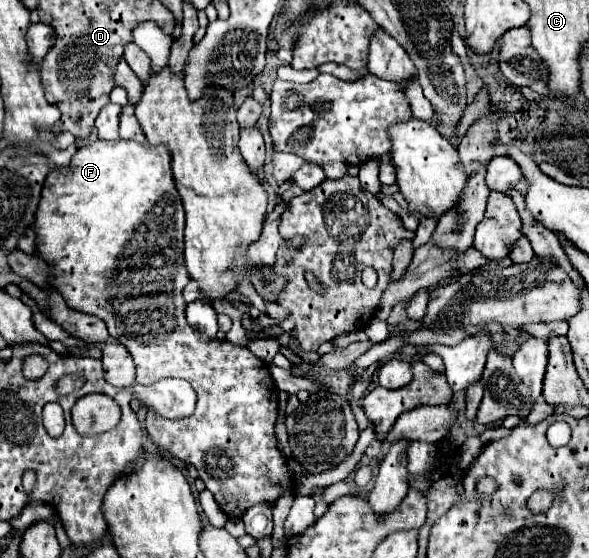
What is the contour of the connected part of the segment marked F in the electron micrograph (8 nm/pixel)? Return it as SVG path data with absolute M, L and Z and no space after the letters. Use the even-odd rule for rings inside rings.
M133 140L89 142L77 150L69 166L49 172L33 226L37 234L37 254L51 266L51 288L63 296L69 308L93 314L107 324L109 334L133 356L137 384L181 378L191 382L197 392L195 412L185 420L165 420L155 412L147 412L145 426L159 446L159 452L195 466L199 478L229 520L239 520L245 510L259 502L275 504L289 488L295 490L297 480L293 472L289 476L287 458L277 448L275 422L279 414L279 388L275 388L267 364L243 346L197 334L185 318L187 302L183 300L183 288L191 280L183 258L185 212L173 182L169 152L161 146L147 146Z

